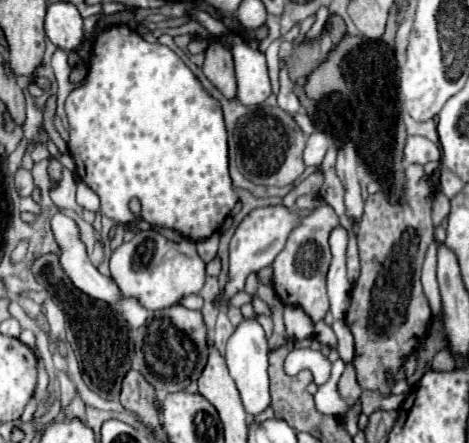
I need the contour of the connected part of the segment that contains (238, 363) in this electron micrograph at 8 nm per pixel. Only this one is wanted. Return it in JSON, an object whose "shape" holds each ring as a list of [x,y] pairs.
{"shape":[[[256,316],[244,318],[236,326],[236,330],[230,336],[228,346],[226,346],[226,364],[230,368],[230,376],[234,378],[234,382],[238,386],[238,392],[240,392],[240,398],[244,402],[246,412],[252,414],[252,416],[260,414],[270,404],[270,392],[268,392],[268,352],[270,352],[268,340],[266,340],[264,328],[256,320]]]}

